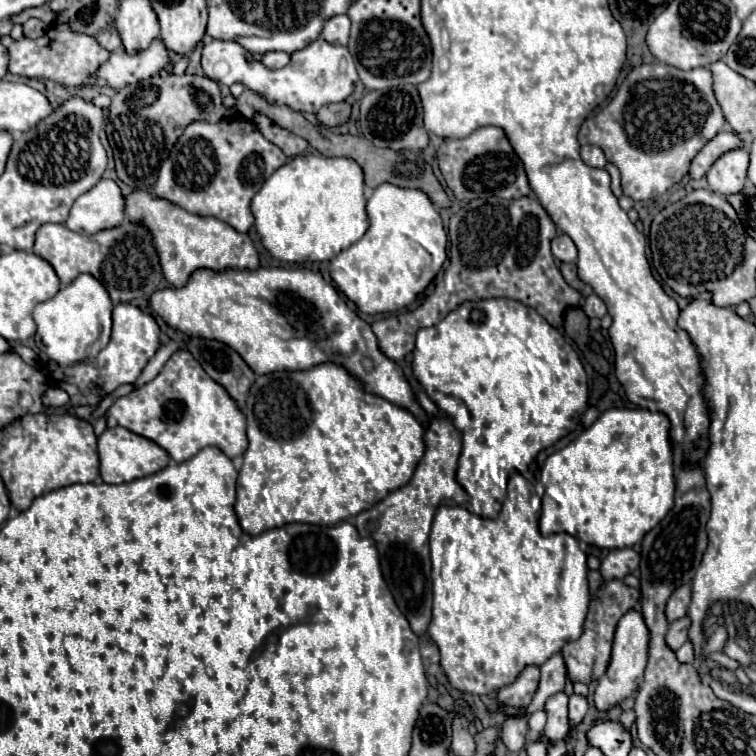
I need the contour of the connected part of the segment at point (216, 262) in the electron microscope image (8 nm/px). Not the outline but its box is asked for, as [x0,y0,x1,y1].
[126,190,260,286]

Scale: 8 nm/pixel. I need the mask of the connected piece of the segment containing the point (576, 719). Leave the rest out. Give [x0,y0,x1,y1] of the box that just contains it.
[566,694,588,740]

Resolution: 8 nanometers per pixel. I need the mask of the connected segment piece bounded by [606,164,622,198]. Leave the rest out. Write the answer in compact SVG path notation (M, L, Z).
M606 164L606 170L608 170L608 174L610 174L610 178L612 178L612 192L614 192L614 196L622 196L622 188L620 188L620 172L618 172L618 168L614 166L614 164Z

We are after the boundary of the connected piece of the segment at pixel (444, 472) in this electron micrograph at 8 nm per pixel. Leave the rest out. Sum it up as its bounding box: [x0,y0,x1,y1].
[356,418,470,636]

